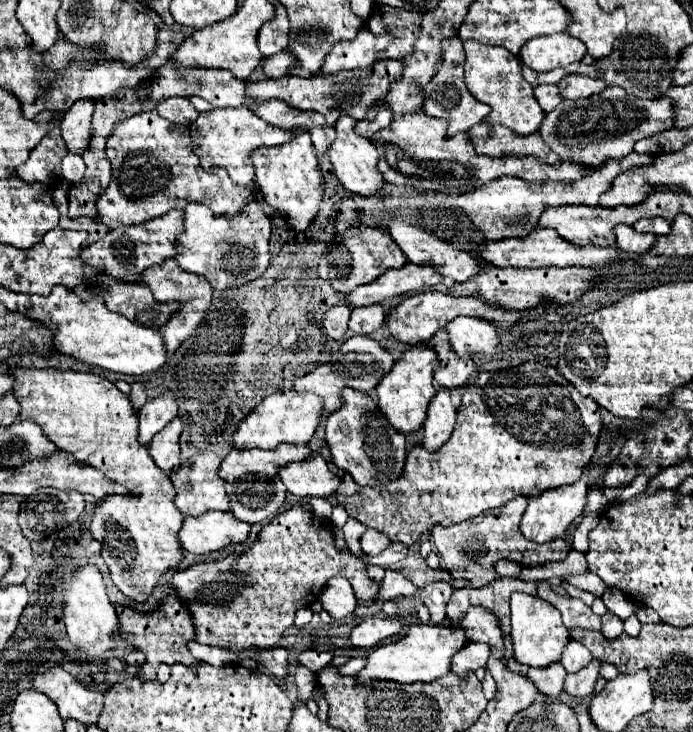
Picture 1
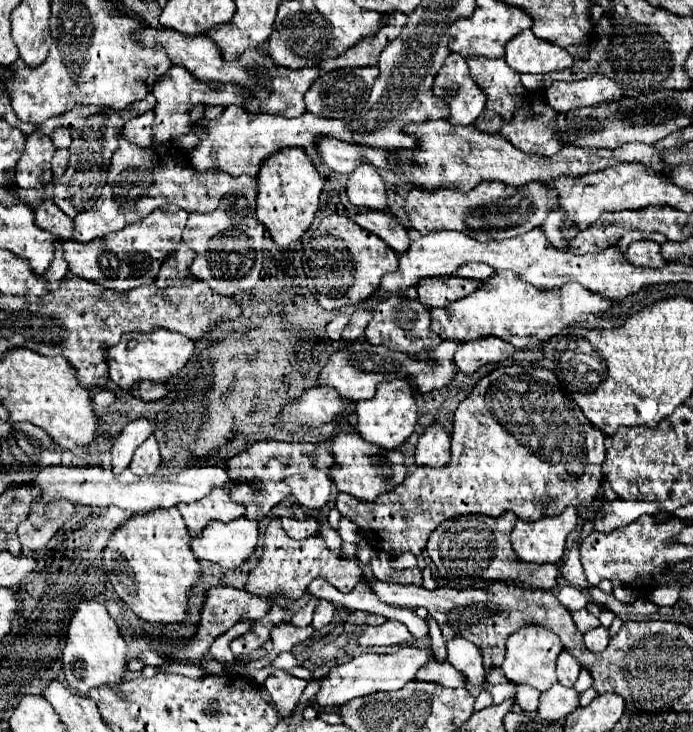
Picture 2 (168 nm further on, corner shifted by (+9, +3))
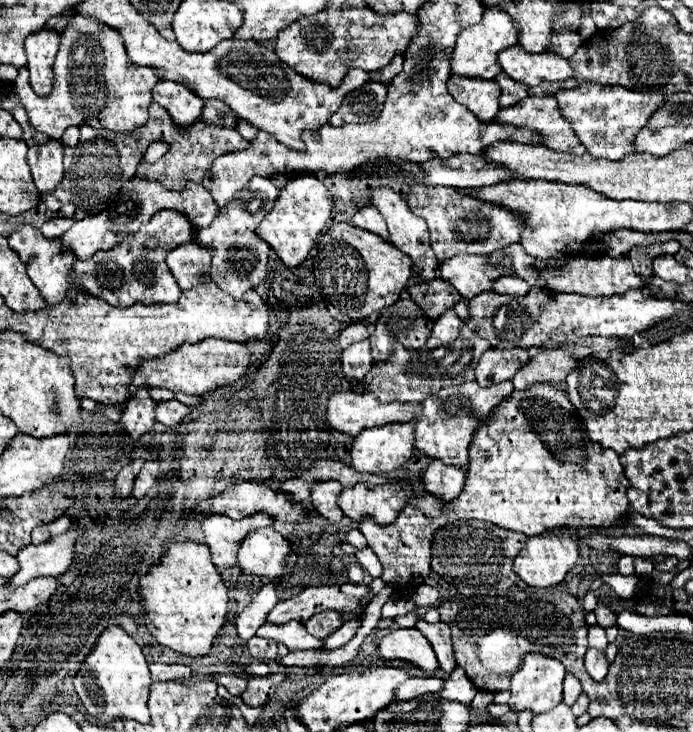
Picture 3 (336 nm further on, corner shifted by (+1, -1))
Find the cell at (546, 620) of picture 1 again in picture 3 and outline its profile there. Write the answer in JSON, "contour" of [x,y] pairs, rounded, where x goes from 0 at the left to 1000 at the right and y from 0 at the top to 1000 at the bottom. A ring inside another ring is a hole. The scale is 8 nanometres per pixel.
{"contour":[[[760,893],[755,910],[737,926],[737,956],[743,970],[769,970],[769,975],[792,973],[812,956],[815,910],[784,893]]]}

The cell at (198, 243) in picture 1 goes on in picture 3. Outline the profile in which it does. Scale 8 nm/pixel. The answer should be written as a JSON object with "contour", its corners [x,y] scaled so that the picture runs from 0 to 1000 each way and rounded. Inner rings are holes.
{"contour":[[[377,243],[377,260],[356,260],[354,268],[348,265],[345,270],[336,270],[330,281],[325,281],[299,311],[284,314],[287,331],[299,336],[307,350],[304,383],[330,404],[345,407],[351,404],[351,399],[356,399],[356,393],[371,393],[382,380],[391,336],[368,320],[368,311],[377,306],[380,295],[394,284],[400,265],[403,257],[394,251],[394,246]]]}

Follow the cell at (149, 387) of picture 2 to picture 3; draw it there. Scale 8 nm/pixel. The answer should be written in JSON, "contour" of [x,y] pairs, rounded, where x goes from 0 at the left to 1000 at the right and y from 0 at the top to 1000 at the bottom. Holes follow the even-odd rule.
{"contour":[[[229,546],[227,549],[227,557],[224,557],[224,568],[232,579],[244,582],[244,585],[253,585],[276,560],[261,552],[258,546]]]}

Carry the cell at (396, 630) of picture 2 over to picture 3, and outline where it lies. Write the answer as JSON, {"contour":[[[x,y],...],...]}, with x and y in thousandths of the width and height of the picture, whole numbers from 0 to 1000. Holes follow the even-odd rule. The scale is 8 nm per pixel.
{"contour":[[[573,858],[561,863],[547,874],[547,891],[556,902],[587,902],[619,921],[633,910],[619,874],[599,858]]]}

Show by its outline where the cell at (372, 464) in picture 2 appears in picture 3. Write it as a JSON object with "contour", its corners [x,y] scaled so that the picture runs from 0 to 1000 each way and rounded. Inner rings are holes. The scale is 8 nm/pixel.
{"contour":[[[567,656],[541,667],[512,661],[512,667],[495,667],[495,672],[489,675],[489,691],[495,702],[509,710],[532,702],[547,716],[564,716],[570,713],[573,702],[587,691],[593,678],[596,667],[582,656]]]}

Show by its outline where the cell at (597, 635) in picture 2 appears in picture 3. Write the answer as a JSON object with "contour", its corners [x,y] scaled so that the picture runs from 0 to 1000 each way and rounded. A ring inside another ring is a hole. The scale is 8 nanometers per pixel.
{"contour":[[[850,885],[844,893],[844,913],[853,921],[856,929],[870,929],[879,913],[879,904],[873,899],[873,891],[864,891],[859,885]]]}

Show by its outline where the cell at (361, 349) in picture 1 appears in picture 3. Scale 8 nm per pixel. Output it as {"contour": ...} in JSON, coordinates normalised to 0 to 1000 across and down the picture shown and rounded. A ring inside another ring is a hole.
{"contour":[[[645,423],[639,432],[628,437],[619,467],[605,478],[584,478],[576,467],[570,467],[567,484],[561,492],[538,495],[535,505],[524,519],[509,519],[506,533],[515,536],[524,530],[527,536],[541,538],[550,549],[610,549],[616,541],[633,536],[645,527],[662,527],[668,522],[680,522],[685,497],[694,484],[706,478],[709,470],[680,454],[654,423]]]}

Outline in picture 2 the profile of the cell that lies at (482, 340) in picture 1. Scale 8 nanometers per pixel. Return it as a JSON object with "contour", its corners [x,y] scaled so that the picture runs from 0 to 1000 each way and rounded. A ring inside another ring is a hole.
{"contour":[[[706,459],[703,464],[668,467],[657,481],[657,497],[668,511],[683,511],[700,497],[723,497],[729,492],[740,492],[743,473]]]}

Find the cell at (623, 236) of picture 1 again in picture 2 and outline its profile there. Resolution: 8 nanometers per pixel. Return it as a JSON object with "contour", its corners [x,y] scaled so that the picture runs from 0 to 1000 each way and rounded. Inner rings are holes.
{"contour":[[[939,328],[913,331],[902,344],[902,352],[916,363],[931,363],[931,366],[957,366],[962,361],[962,355],[957,355],[954,350],[954,336]]]}

